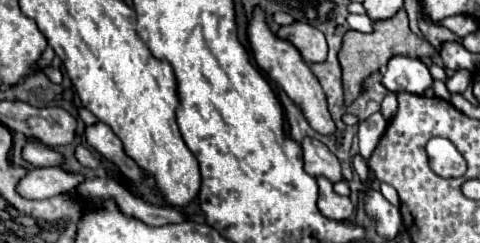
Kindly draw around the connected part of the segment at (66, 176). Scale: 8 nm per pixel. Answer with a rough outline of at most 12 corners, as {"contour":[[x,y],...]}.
{"contour":[[31,168],[17,192],[53,198],[85,176],[63,168]]}

